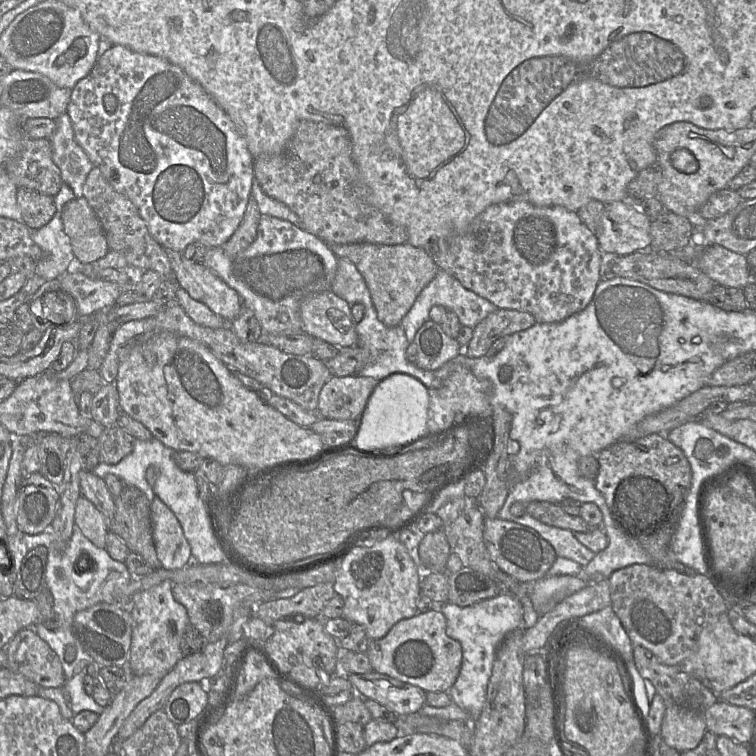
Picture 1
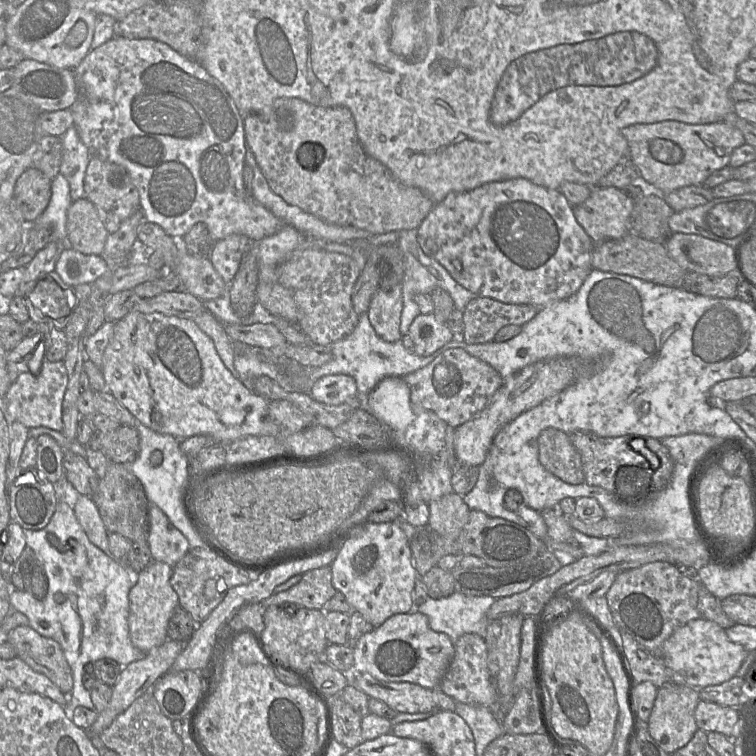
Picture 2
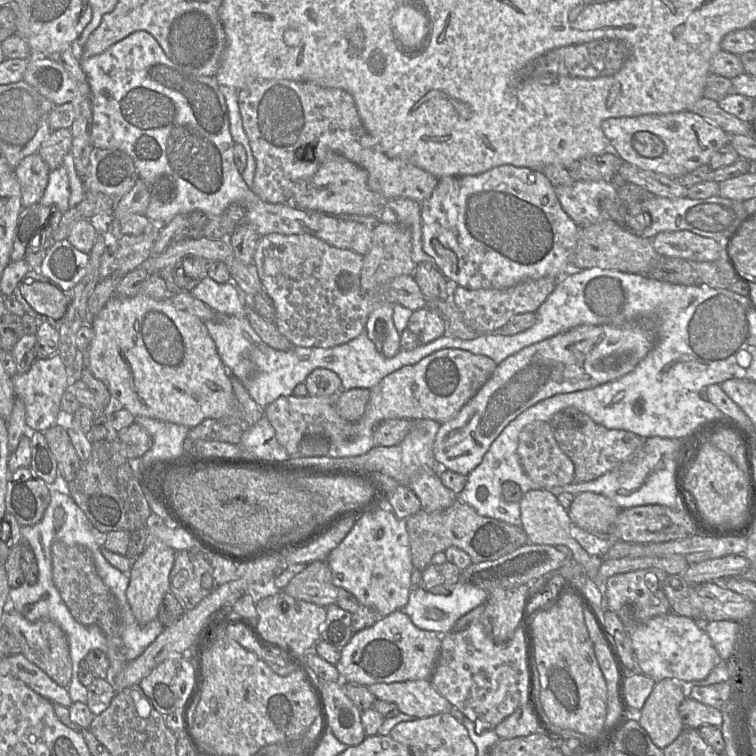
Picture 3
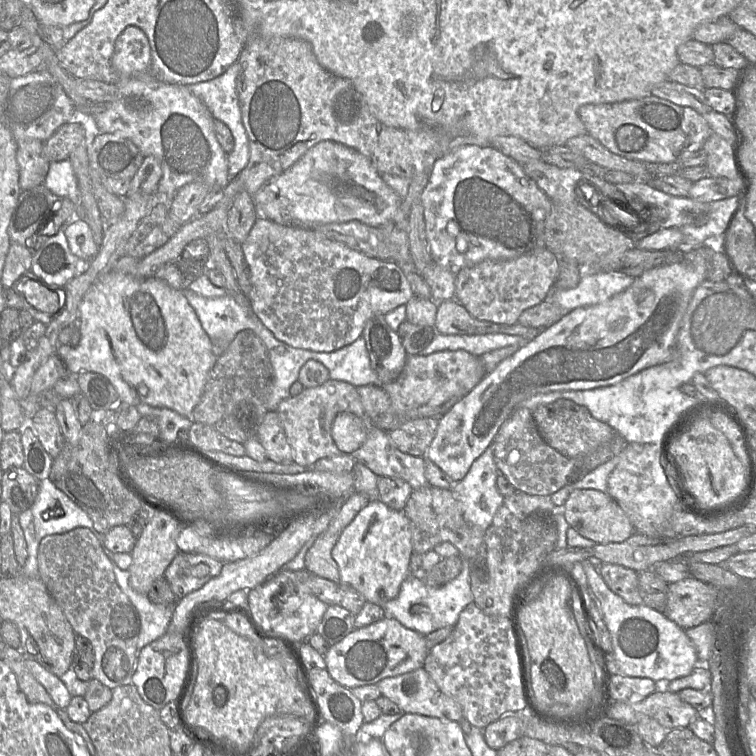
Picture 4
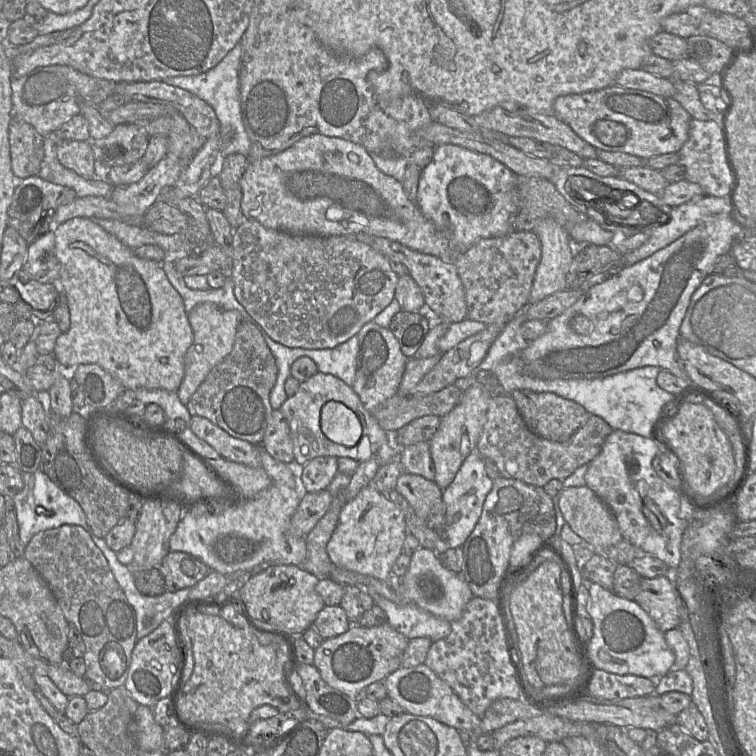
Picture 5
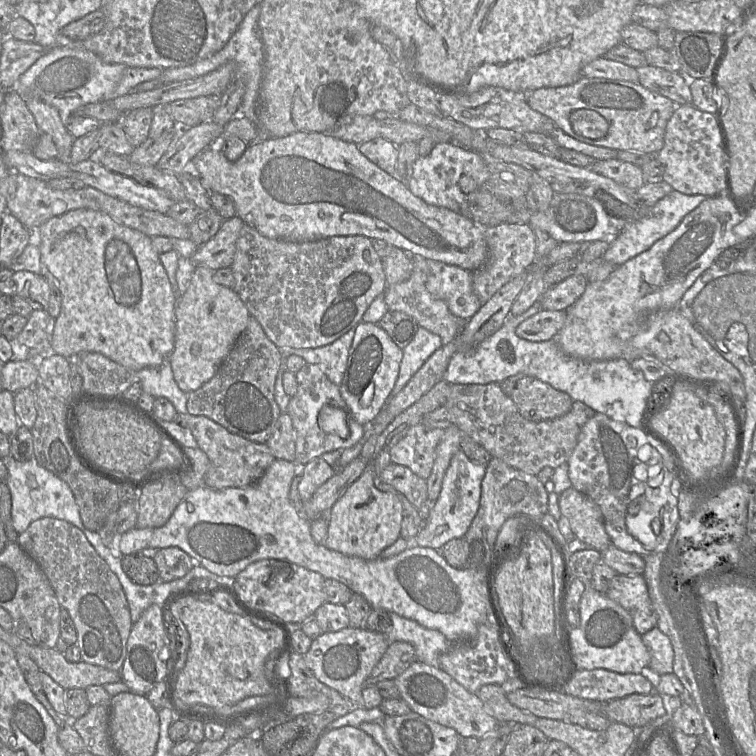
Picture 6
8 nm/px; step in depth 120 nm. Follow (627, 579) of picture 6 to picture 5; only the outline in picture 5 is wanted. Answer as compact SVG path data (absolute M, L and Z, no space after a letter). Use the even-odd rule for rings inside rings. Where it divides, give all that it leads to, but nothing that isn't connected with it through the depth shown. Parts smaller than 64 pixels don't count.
M671 575L642 578L634 600L662 632L678 627L682 620L687 619L687 609Z

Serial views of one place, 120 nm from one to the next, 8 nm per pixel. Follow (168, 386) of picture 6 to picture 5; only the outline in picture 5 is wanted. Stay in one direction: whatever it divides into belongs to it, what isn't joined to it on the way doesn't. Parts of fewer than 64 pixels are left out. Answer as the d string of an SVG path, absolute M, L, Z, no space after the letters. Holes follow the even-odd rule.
M138 388L135 390L135 396L137 400L140 400L146 405L157 404L164 410L166 416L165 430L176 432L176 419L184 420L189 427L192 416L187 406L180 401L177 392L163 389Z

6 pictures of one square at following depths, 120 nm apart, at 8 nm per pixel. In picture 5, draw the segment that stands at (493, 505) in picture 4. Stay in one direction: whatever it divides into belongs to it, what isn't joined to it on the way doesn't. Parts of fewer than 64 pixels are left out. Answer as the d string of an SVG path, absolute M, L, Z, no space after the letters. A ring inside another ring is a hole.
M477 450L472 451L463 461L452 483L443 490L442 499L446 508L446 522L445 529L437 532L440 538L433 550L437 554L449 548L462 547L479 521L485 498L493 486L493 481L485 471L482 457Z

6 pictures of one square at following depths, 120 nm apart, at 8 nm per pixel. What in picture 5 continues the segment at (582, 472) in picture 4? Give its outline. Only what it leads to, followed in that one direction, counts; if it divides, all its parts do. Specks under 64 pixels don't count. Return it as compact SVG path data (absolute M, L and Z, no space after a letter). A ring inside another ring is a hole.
M493 394L476 450L493 461L501 476L543 488L550 480L563 481L579 467L588 465L600 453L612 431L603 418L590 415L588 421L568 441L550 441L527 427L511 395Z

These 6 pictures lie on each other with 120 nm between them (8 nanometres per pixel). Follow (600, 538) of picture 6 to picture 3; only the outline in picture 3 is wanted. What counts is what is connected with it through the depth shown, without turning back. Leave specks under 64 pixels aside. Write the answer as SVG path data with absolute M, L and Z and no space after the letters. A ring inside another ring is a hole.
M595 492L576 494L567 510L574 524L596 536L611 535L611 526L620 511L611 499Z

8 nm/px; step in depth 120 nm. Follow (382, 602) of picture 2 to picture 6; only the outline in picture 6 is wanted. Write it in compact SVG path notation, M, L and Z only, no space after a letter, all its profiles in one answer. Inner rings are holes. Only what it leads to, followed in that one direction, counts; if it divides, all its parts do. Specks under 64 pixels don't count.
M370 464L362 475L347 489L329 512L325 546L343 554L373 560L399 537L403 507L398 497L374 486L375 468Z

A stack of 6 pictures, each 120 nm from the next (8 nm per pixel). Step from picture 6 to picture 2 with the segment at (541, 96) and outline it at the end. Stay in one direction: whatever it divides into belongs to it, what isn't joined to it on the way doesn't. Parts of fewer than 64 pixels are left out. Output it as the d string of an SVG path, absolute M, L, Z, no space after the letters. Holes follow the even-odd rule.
M665 120L633 124L622 130L629 146L629 159L639 170L640 180L649 189L667 194L685 186L703 185L715 171L728 166L732 152L746 144L743 133L724 121L688 124Z

